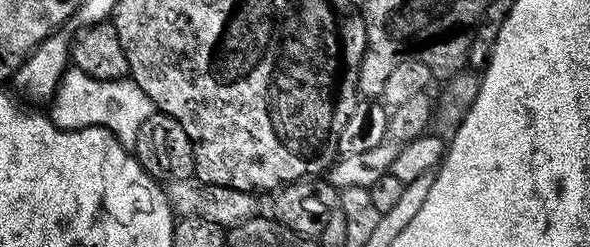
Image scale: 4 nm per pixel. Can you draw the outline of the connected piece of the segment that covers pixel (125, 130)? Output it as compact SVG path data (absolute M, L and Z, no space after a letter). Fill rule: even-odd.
M67 68L58 82L52 100L49 102L48 116L56 127L61 129L87 129L100 127L107 129L122 145L133 146L136 131L156 112L154 105L140 91L140 87L129 79L121 81L101 81L84 75L84 71Z

